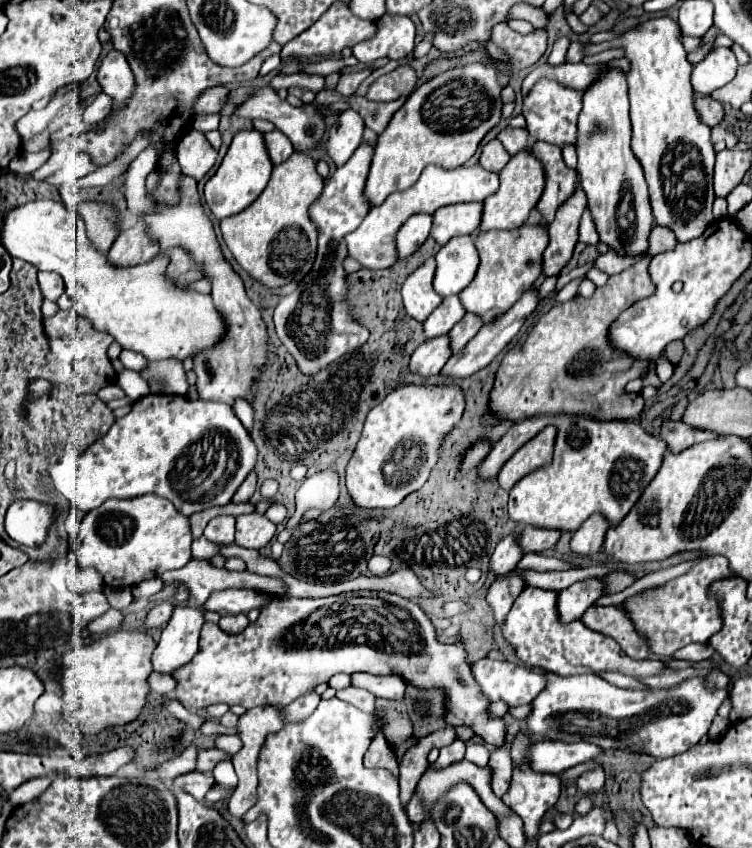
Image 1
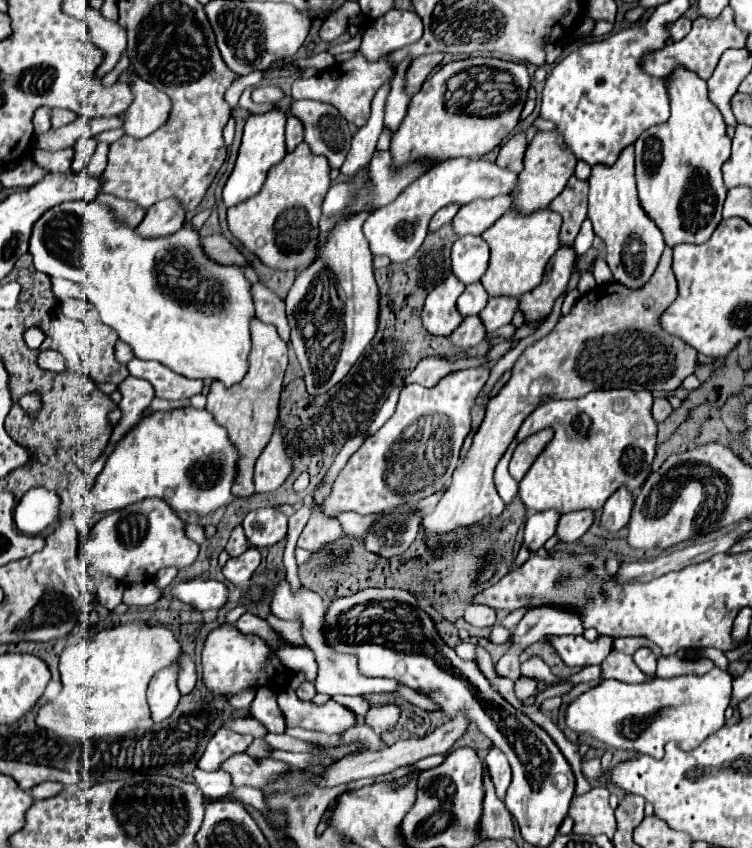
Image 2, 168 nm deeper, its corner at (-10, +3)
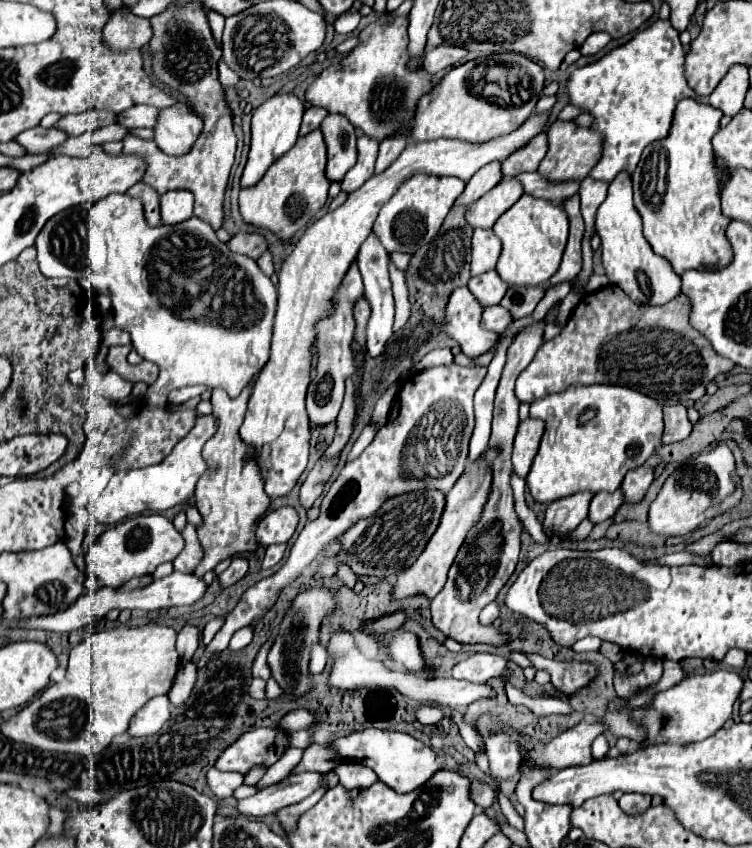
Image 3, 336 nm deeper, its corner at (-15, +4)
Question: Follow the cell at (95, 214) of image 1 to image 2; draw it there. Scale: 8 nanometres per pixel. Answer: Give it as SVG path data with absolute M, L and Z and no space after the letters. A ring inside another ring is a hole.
M99 194L97 196L99 202L103 204L109 204L111 208L115 208L115 212L119 216L123 216L123 220L131 226L131 228L137 228L145 216L145 210L139 208L139 204L131 202L131 200L123 200L123 198L117 198L117 196L111 196L111 194Z

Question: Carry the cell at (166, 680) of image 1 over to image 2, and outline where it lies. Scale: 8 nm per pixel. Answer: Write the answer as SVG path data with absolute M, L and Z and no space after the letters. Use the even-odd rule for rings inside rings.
M189 656L181 658L181 668L177 674L177 688L181 694L189 694L195 688L197 682L197 672L195 672L195 664Z

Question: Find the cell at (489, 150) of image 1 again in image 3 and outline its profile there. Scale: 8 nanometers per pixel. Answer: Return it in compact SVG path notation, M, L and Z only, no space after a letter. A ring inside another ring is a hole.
M540 133L534 139L530 139L524 147L514 151L508 159L502 161L502 173L506 177L512 177L512 175L518 175L524 171L536 171L540 161L544 159L546 151L548 151L546 135Z

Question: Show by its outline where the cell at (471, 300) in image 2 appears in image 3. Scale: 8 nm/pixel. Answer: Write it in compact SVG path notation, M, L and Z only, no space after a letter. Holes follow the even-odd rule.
M488 271L484 275L472 277L468 281L468 289L472 291L472 295L476 297L476 301L482 307L490 307L490 305L498 305L500 299L504 297L508 285L496 275L496 271Z

